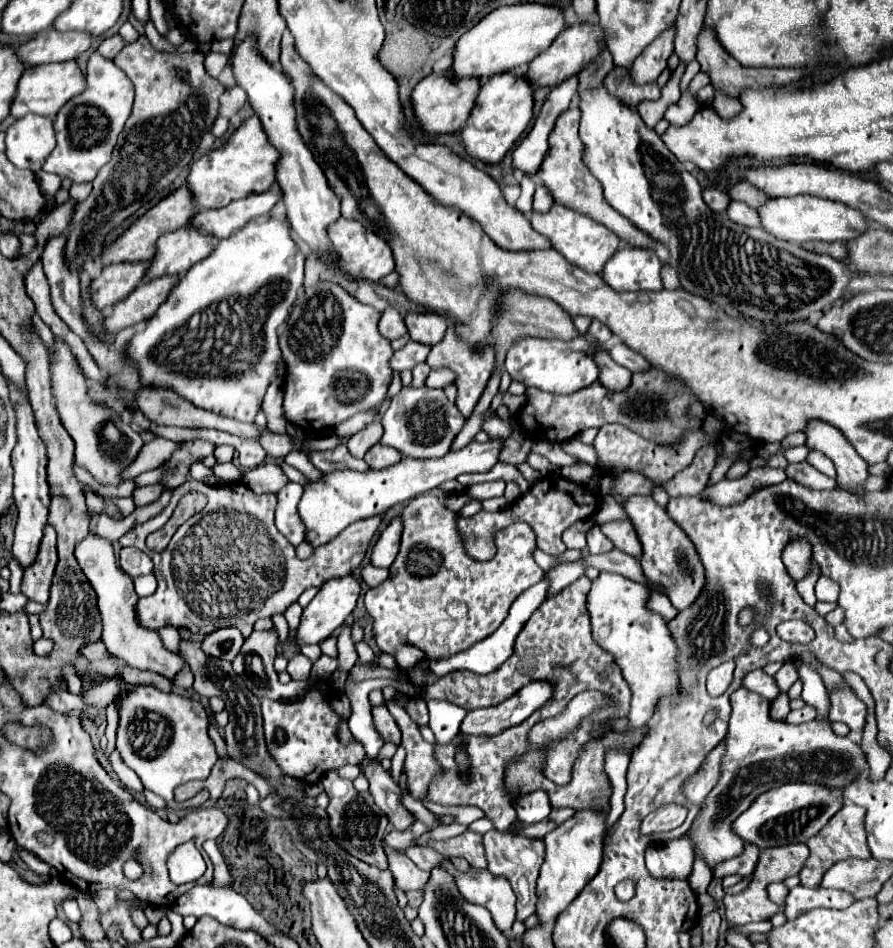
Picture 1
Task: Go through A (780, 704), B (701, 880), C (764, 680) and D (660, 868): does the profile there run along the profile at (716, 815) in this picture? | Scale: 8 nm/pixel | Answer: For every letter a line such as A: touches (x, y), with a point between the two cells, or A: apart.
A: touches (772, 717)
B: touches (703, 859)
C: touches (756, 693)
D: touches (692, 841)

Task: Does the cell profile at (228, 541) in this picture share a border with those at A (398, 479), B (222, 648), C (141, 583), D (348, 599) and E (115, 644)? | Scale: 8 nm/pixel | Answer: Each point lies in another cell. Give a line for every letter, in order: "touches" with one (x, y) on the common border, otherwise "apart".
A: touches (346, 527)
B: touches (227, 626)
C: touches (155, 588)
D: touches (335, 578)
E: touches (139, 622)

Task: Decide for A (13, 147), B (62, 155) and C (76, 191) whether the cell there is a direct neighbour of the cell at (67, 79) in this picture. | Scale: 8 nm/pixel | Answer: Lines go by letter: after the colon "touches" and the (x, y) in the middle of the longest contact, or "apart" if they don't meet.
A: touches (35, 113)
B: touches (71, 97)
C: apart

